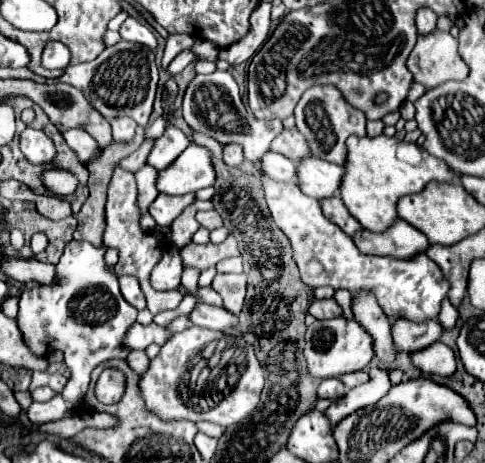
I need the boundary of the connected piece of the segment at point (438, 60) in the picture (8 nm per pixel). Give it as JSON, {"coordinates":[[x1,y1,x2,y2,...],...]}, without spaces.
{"coordinates":[[441,30,419,36,407,66,413,80,425,88,437,88,449,80,465,80,469,76,469,68,457,52,457,40]]}

